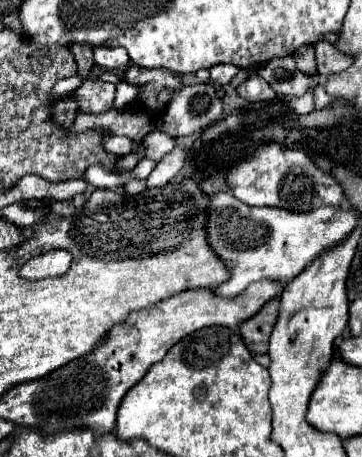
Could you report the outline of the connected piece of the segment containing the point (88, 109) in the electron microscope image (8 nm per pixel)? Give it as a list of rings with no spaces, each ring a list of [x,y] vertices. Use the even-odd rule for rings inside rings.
[[[85,80],[83,86],[79,86],[73,92],[73,100],[77,102],[77,114],[109,112],[113,108],[113,100],[115,100],[115,84],[109,84],[103,80]]]

